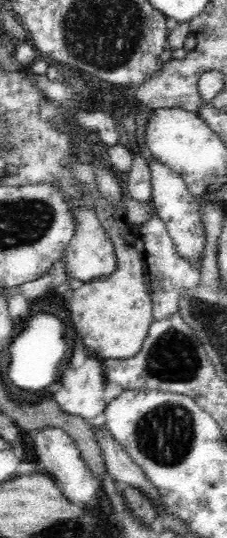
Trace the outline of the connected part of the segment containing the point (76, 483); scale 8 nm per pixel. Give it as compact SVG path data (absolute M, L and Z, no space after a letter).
M43 425L35 434L35 454L40 471L59 481L63 493L71 501L83 501L84 504L97 504L101 494L102 481L93 476L92 469L83 459L80 448L75 446L73 439L59 425Z

